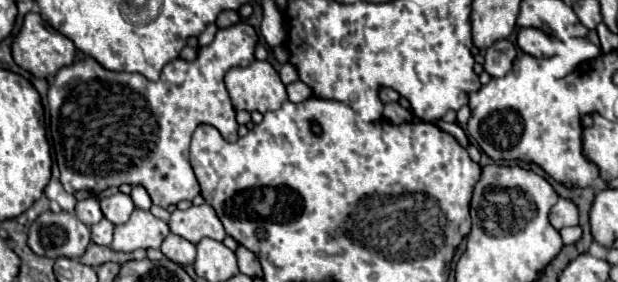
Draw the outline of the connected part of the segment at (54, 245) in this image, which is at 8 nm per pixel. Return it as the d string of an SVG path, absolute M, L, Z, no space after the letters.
M45 212L29 228L29 248L39 256L81 258L91 242L91 230L69 212Z

